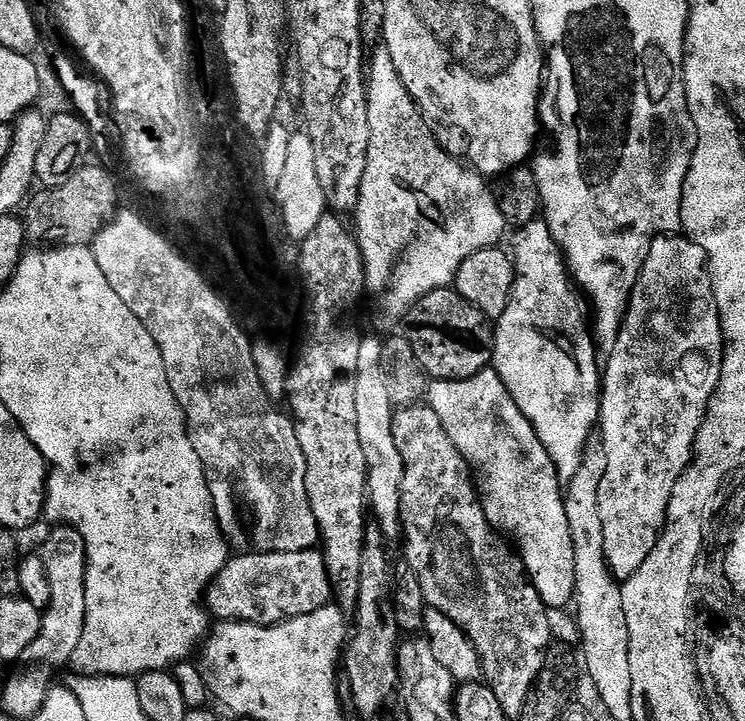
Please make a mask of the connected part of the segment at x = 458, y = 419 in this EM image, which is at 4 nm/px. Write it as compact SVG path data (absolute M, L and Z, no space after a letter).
M485 370L465 380L432 380L426 388L426 403L428 407L434 410L434 414L438 414L446 434L450 434L450 442L454 442L454 446L458 446L458 454L462 454L462 458L467 462L471 471L480 498L480 505L486 514L486 518L492 523L492 527L497 532L507 537L514 545L515 551L524 564L524 571L527 572L528 579L531 580L534 590L538 590L538 598L542 598L542 602L547 609L567 609L573 603L576 595L576 571L574 570L572 535L570 534L570 524L566 518L562 481L558 478L554 462L550 462L550 454L546 454L546 446L542 446L542 442L538 442L538 434L534 430L534 426L530 426L530 422L524 417L522 410L518 410L514 398L510 398L500 375L495 370Z

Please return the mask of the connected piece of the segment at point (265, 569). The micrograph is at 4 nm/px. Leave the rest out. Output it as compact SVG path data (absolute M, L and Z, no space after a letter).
M303 548L297 552L251 551L245 556L233 555L229 558L224 569L208 585L206 611L209 617L217 621L241 620L247 624L280 624L295 616L314 614L314 610L325 608L333 599L323 551L316 548Z

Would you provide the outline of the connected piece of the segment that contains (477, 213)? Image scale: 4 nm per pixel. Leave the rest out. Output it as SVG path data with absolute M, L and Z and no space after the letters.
M383 46L376 50L373 56L371 53L366 68L370 134L366 172L362 174L360 197L354 213L354 235L360 241L367 291L380 295L386 315L403 317L426 294L449 287L455 281L458 266L462 266L470 254L499 245L506 225L502 210L498 210L498 202L492 196L489 181L450 155L437 142L432 125L416 107L406 86L402 86L390 50Z

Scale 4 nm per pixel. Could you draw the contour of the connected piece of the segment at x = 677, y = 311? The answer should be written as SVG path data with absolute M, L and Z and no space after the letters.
M669 234L657 236L650 246L650 254L642 266L642 274L638 274L638 282L634 286L632 296L628 300L628 309L622 322L622 330L618 334L618 342L614 342L614 350L607 353L606 363L602 368L602 387L600 389L600 423L598 425L598 439L604 444L606 454L606 472L598 486L598 518L602 522L602 546L604 547L604 558L608 564L608 571L616 577L617 581L629 580L642 566L654 550L658 542L660 532L668 521L668 507L670 498L674 494L674 486L678 478L688 469L692 462L692 449L696 447L696 435L704 421L704 415L708 409L710 398L720 381L720 371L724 361L724 335L720 325L718 306L712 289L712 276L708 273L708 256L694 241L689 240L683 234Z

